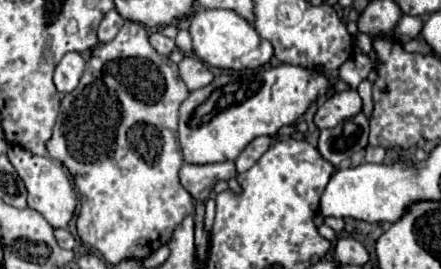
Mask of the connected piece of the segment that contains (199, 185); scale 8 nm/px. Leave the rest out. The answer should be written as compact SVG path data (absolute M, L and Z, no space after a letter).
M220 162L220 164L204 164L204 166L196 166L196 164L182 164L180 168L180 184L190 192L190 196L196 202L204 202L216 180L228 180L236 174L234 162Z

